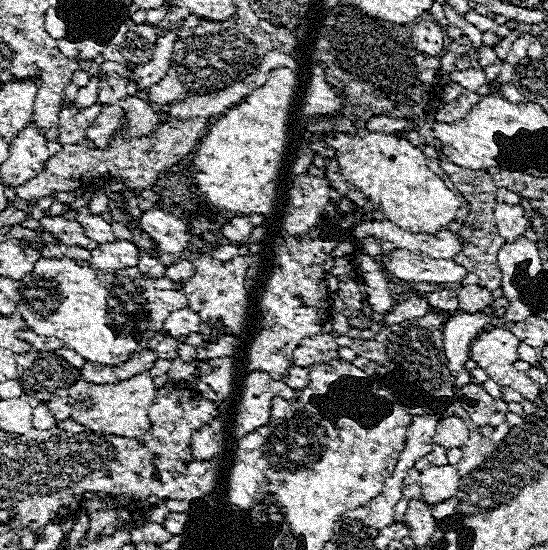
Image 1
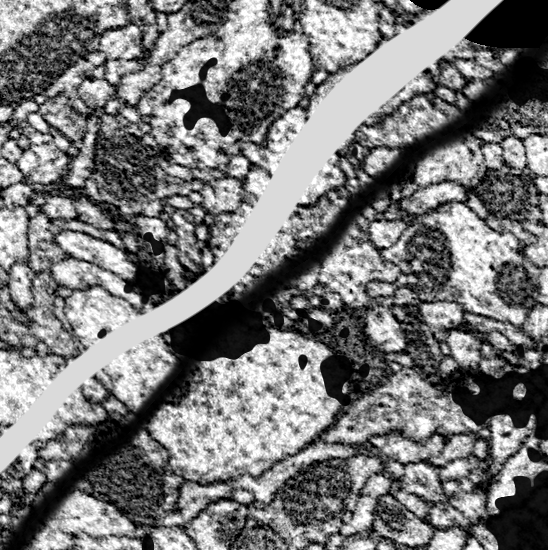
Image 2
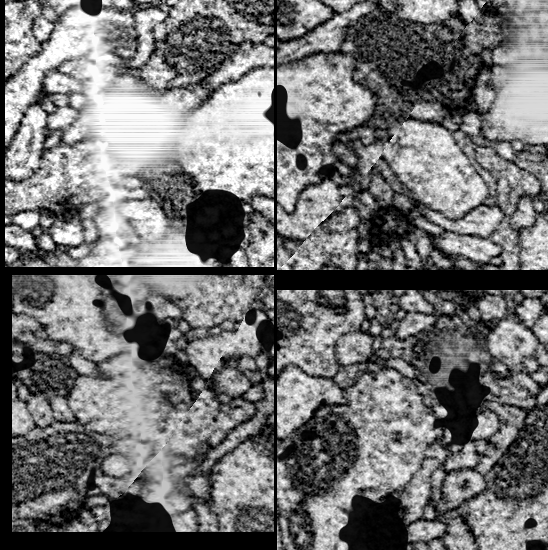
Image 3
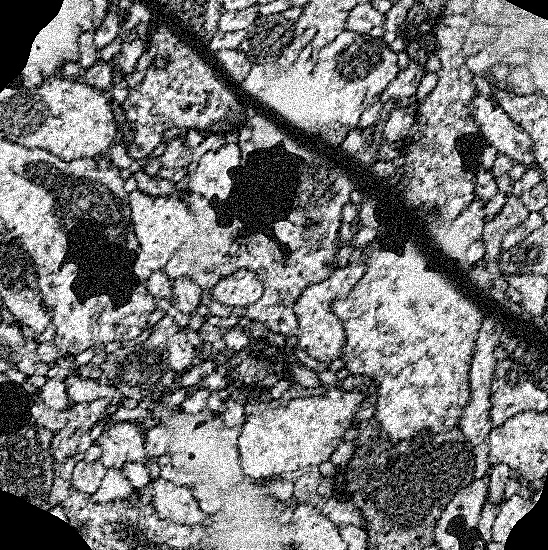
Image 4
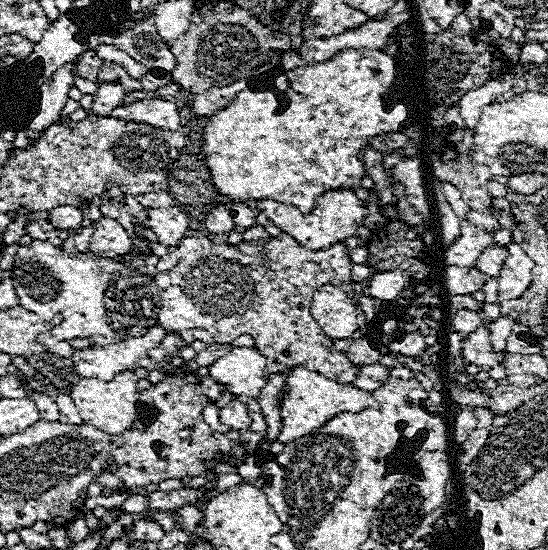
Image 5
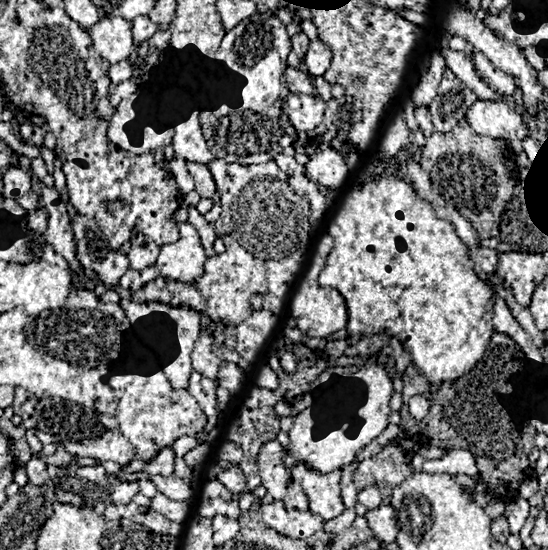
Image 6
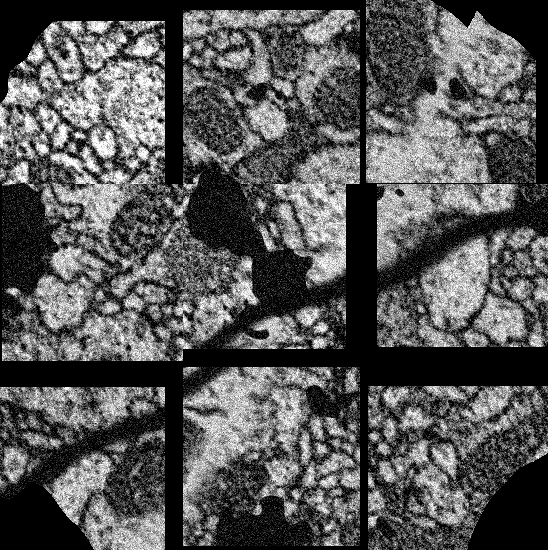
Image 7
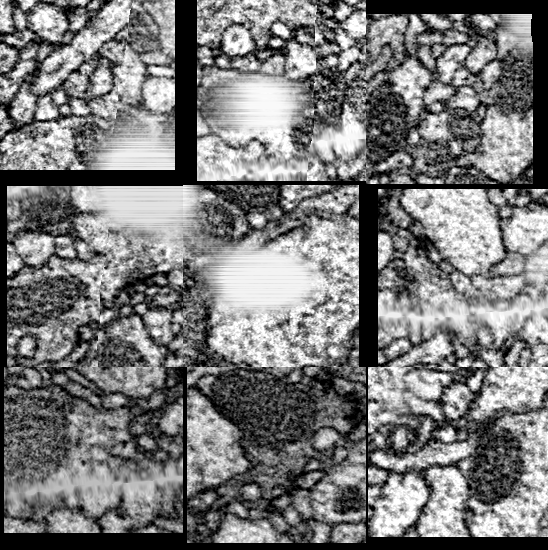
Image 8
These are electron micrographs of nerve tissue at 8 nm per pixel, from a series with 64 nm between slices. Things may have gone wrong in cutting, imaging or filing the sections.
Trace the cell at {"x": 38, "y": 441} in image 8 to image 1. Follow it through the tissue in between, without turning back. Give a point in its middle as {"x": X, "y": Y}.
{"x": 282, "y": 299}

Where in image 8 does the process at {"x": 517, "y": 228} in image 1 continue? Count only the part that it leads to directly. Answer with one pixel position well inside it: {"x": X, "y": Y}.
{"x": 513, "y": 264}

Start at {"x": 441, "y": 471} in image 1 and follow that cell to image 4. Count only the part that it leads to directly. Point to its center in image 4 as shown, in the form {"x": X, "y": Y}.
{"x": 5, "y": 347}

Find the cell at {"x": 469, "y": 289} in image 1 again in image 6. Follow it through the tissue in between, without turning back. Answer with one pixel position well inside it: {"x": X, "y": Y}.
{"x": 233, "y": 478}

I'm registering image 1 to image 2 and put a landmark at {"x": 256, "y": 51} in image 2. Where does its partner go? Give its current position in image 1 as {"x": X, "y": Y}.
{"x": 297, "y": 490}

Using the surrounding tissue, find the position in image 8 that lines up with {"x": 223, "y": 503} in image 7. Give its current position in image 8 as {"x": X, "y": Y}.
{"x": 379, "y": 151}

